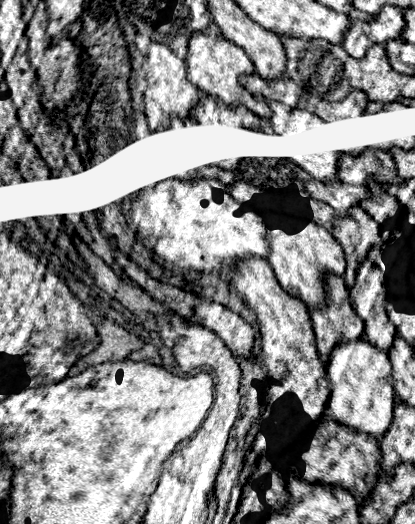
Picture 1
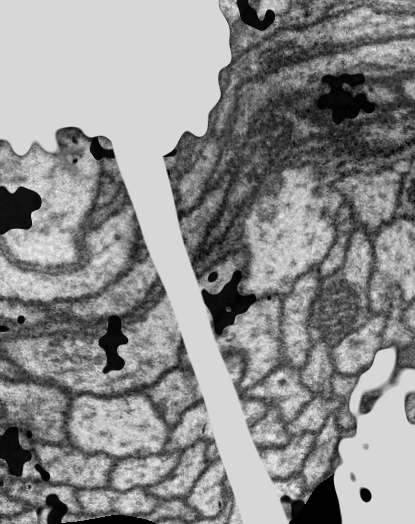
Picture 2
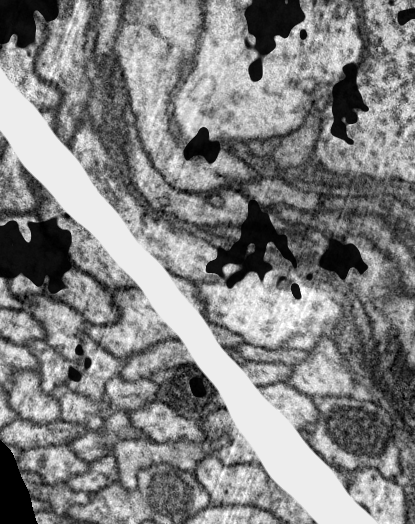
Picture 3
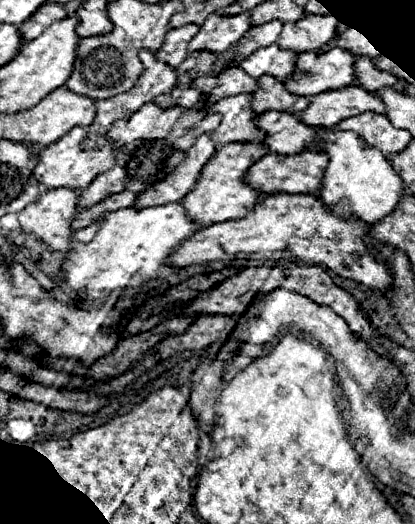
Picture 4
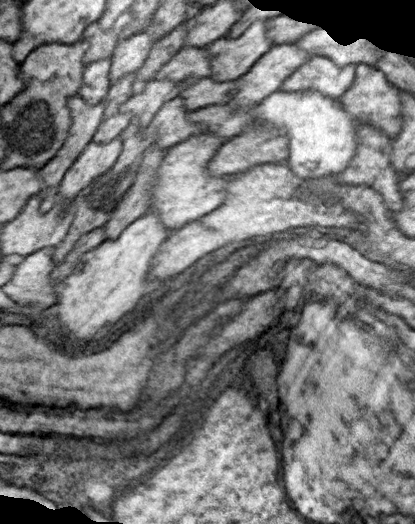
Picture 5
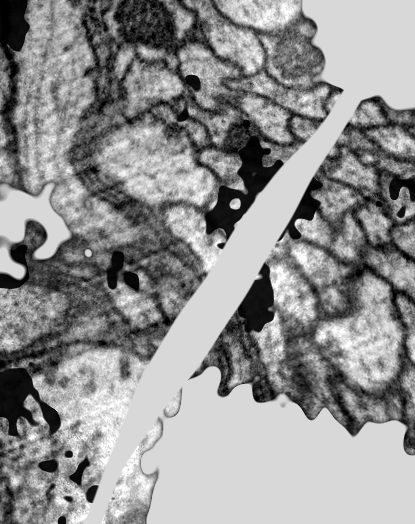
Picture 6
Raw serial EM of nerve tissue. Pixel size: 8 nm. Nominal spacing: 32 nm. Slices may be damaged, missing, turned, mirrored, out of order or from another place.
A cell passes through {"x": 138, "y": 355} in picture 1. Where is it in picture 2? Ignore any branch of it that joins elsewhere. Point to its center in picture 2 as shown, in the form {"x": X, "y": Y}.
{"x": 108, "y": 190}

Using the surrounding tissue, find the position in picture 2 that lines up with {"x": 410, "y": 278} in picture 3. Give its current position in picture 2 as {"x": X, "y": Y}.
{"x": 301, "y": 80}

